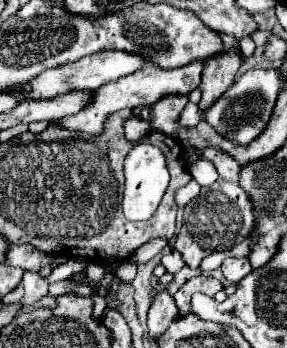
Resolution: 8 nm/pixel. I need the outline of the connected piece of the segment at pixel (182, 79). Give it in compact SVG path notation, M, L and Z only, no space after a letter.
M194 61L190 65L184 67L176 67L176 69L162 69L158 65L148 63L142 71L136 71L134 75L126 75L114 83L106 83L106 87L100 87L94 93L94 99L90 103L90 107L82 109L78 115L72 115L70 119L62 119L58 121L62 127L66 129L76 129L76 131L86 131L86 133L100 133L102 131L102 123L106 119L108 113L114 113L118 109L124 107L140 107L140 105L154 105L158 99L168 97L168 95L188 95L190 91L200 87L200 79L202 79L202 63Z

